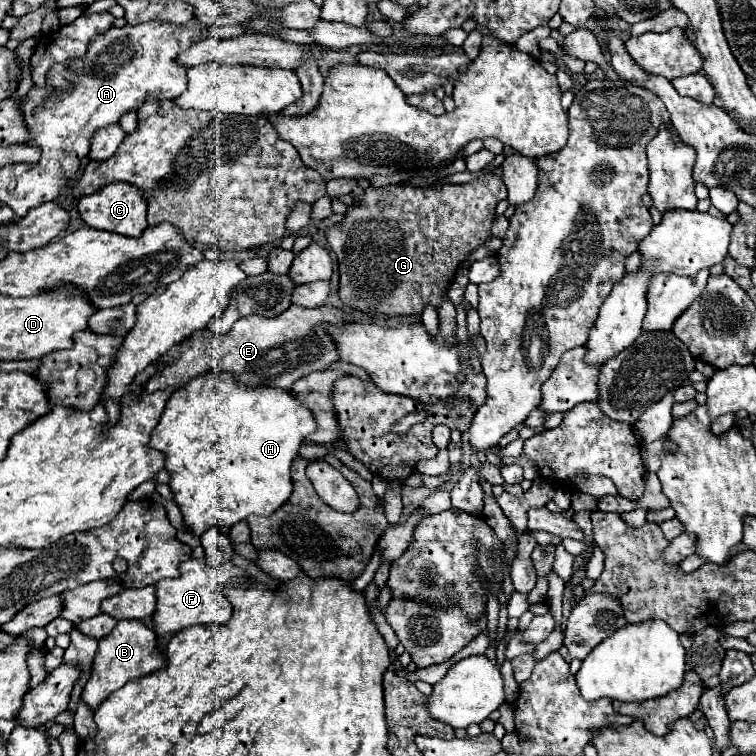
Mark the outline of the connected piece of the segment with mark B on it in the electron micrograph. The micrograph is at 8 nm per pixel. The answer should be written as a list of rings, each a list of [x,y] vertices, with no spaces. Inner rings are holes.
[[[120,620],[116,624],[114,632],[98,642],[98,652],[96,652],[94,666],[92,666],[92,678],[88,680],[88,684],[82,692],[82,698],[92,710],[98,710],[98,706],[102,704],[102,700],[106,700],[110,696],[110,692],[122,688],[126,682],[134,680],[134,678],[152,674],[154,670],[162,668],[164,664],[166,664],[166,658],[162,658],[162,652],[158,650],[156,634],[150,628],[146,628],[142,622]]]

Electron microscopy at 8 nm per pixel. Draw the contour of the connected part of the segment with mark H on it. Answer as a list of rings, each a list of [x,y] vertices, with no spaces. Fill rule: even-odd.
[[[208,372],[172,394],[158,426],[152,430],[148,446],[166,456],[164,468],[170,474],[168,486],[172,490],[172,500],[182,512],[184,526],[194,536],[202,536],[212,526],[230,528],[250,514],[270,516],[276,512],[292,494],[290,464],[298,456],[304,438],[314,432],[314,426],[316,420],[312,412],[302,408],[290,390],[270,386],[244,388],[238,386],[230,374]]]

